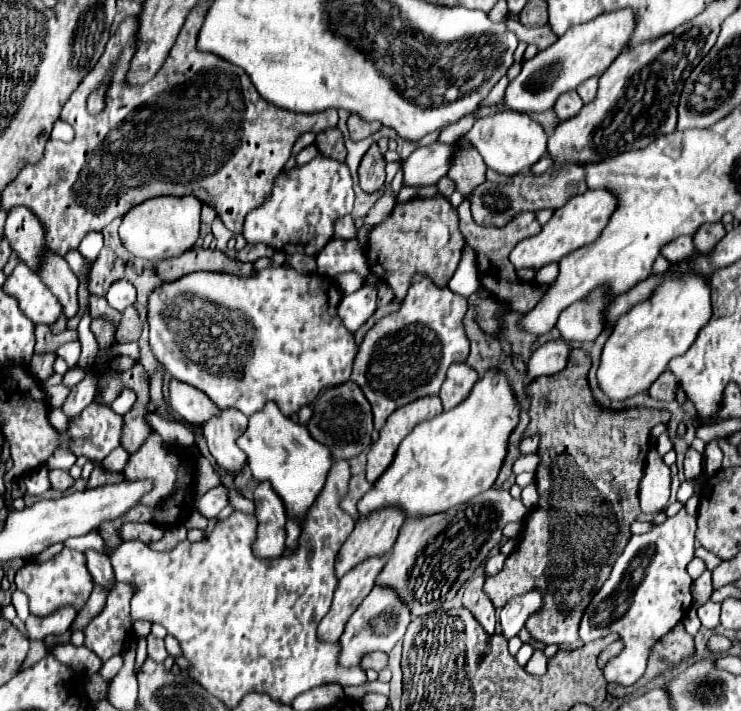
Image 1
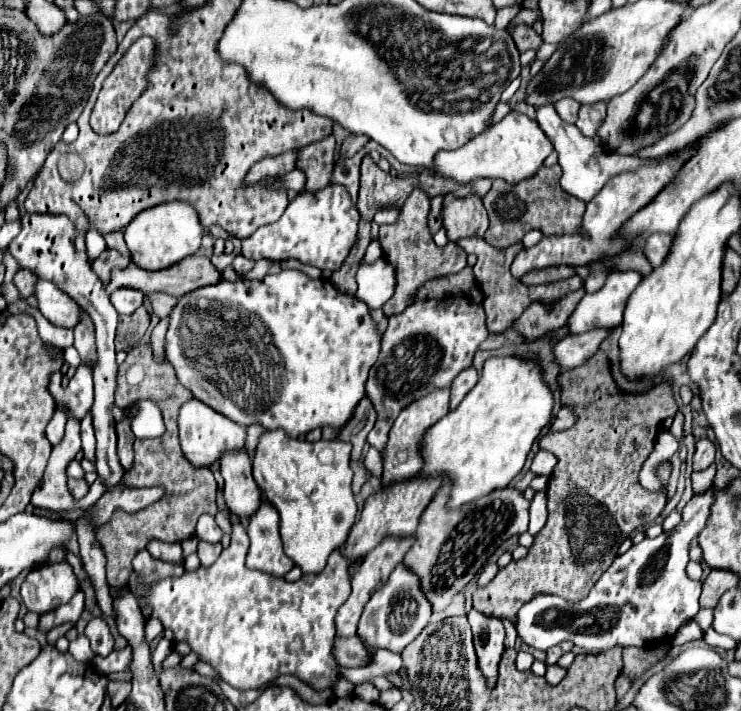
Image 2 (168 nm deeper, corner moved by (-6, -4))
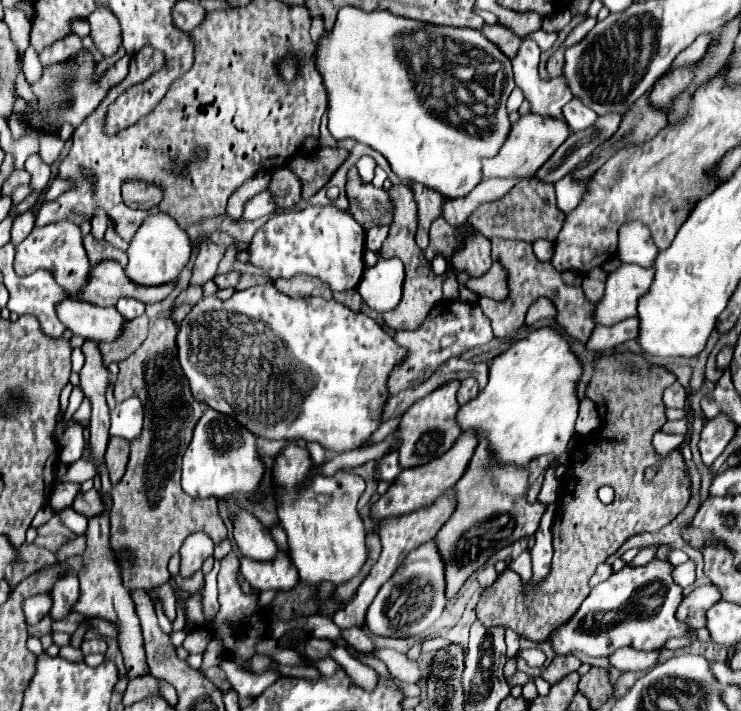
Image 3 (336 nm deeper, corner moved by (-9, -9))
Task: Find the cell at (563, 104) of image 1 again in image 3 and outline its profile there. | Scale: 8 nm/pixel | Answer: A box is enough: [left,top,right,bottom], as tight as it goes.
[563,98,597,132]

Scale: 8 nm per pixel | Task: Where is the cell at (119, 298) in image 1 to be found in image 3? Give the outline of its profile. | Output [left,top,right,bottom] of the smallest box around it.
[117,298,145,320]

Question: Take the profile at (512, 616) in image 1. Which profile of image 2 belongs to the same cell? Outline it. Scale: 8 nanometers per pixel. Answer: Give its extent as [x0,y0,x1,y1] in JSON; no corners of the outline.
[518,487,714,653]

